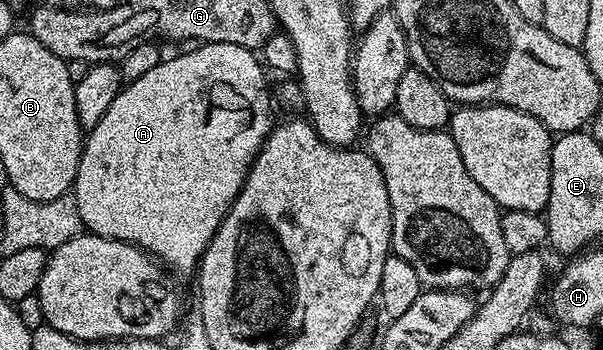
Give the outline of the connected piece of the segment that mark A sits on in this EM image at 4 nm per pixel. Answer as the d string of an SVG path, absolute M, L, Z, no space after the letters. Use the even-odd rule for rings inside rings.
M213 41L197 44L189 49L192 49L189 53L180 53L177 57L165 56L158 63L158 67L146 71L146 75L127 82L121 88L114 103L110 103L109 109L106 110L106 115L98 119L95 127L87 130L74 186L78 214L81 215L81 221L87 232L97 233L99 237L112 237L116 241L128 241L131 245L155 255L169 270L177 269L180 273L188 273L191 269L193 272L199 266L206 247L218 231L221 219L227 215L234 199L240 194L244 179L248 176L248 168L274 128L274 120L272 121L274 101L271 96L268 98L268 85L264 82L266 69L261 58L253 50L238 47L234 43Z

